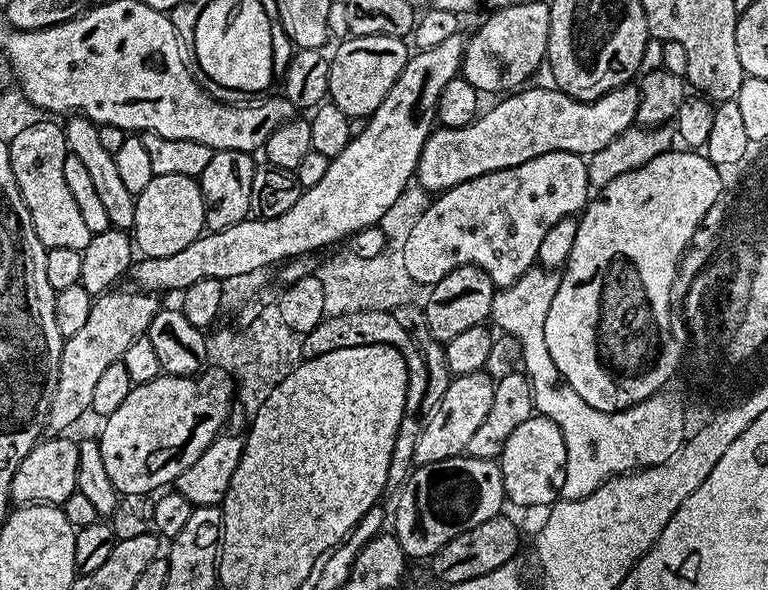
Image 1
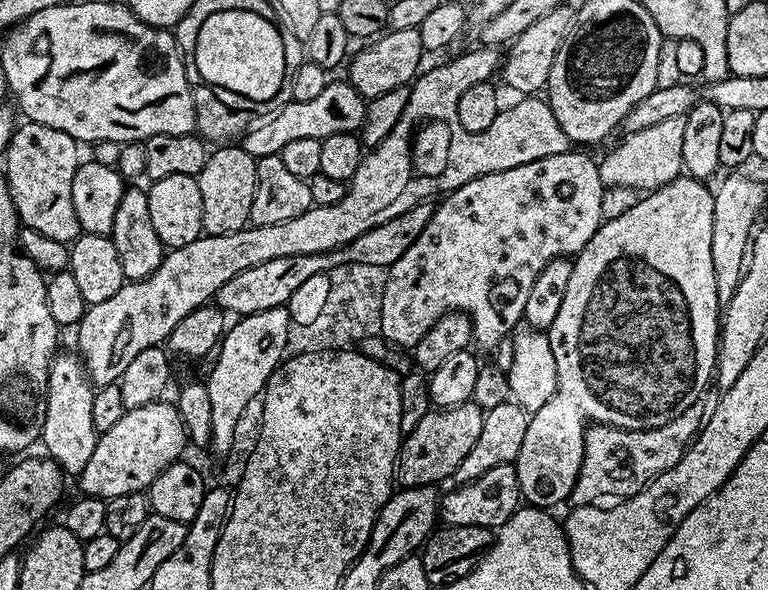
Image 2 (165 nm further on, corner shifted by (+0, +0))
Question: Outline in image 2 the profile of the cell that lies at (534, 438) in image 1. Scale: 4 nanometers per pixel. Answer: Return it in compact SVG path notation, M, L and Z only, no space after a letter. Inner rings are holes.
M681 174L662 188L653 188L641 195L636 205L619 214L613 220L604 220L600 229L586 242L586 246L576 253L572 260L570 282L566 286L566 294L562 297L562 306L558 309L558 318L546 330L550 342L550 350L557 362L557 392L537 412L531 413L526 426L526 438L522 442L522 450L518 450L516 473L521 497L525 501L534 502L535 507L545 510L555 509L555 504L564 504L568 499L570 486L575 484L582 458L584 457L584 430L590 424L609 424L626 431L654 430L664 422L674 422L690 406L701 403L704 391L708 388L708 380L713 379L716 370L717 341L720 339L722 305L719 302L715 284L714 261L711 258L711 230L714 226L713 189L707 188L703 179L689 178Z

